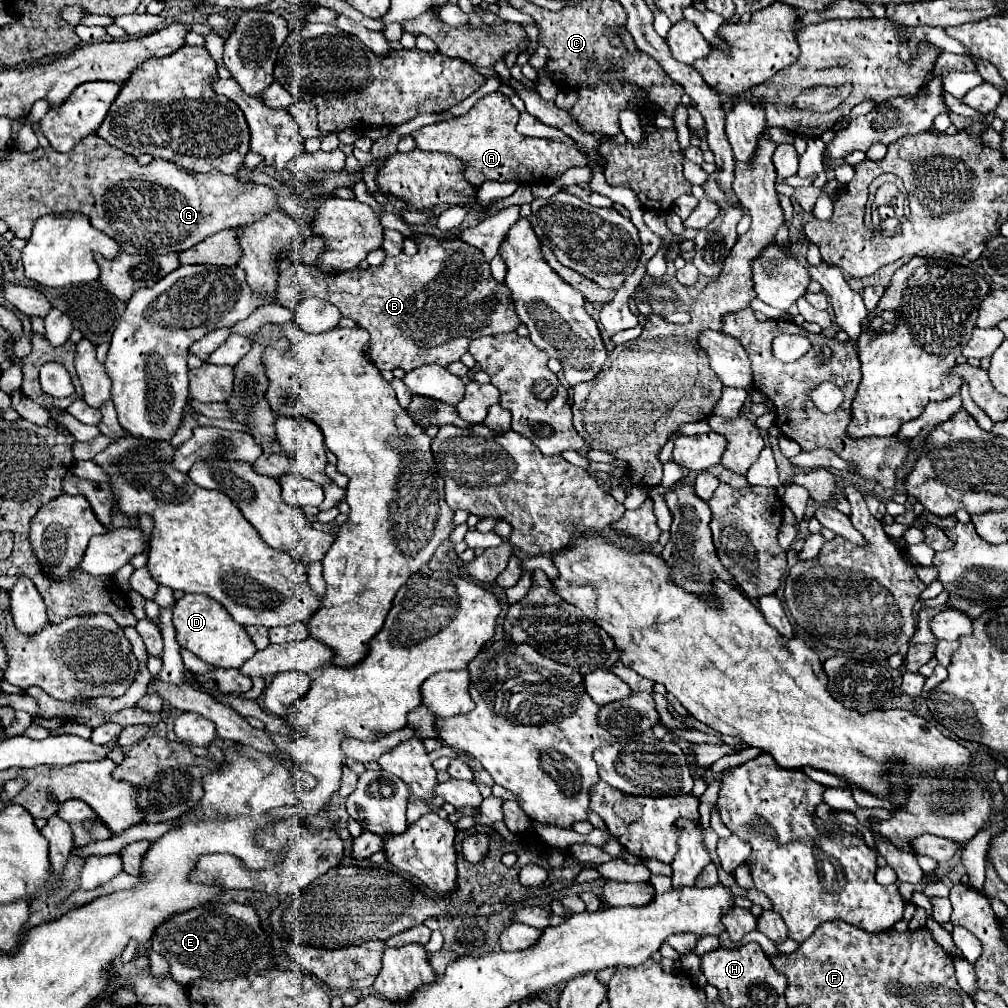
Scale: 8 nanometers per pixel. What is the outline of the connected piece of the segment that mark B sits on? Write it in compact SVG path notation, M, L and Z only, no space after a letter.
M414 233L414 239L418 245L416 255L408 257L400 253L394 257L386 257L384 263L378 267L324 275L316 267L296 263L280 273L280 305L292 309L296 307L296 303L302 303L308 297L320 297L324 301L330 301L340 309L342 317L354 319L358 327L370 333L368 359L378 369L400 367L404 371L412 371L426 363L438 363L442 367L448 367L450 363L460 361L464 353L468 353L472 339L498 333L512 333L522 325L516 315L516 309L512 307L512 299L508 299L508 287L504 287L504 283L492 277L488 261L484 259L484 255L480 255L480 251L476 251L476 247L458 239L438 239L426 233Z

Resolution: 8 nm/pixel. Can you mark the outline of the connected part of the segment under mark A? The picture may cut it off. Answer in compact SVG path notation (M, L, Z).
M496 91L482 97L468 113L426 125L412 133L416 147L422 151L448 153L462 159L466 167L466 179L472 185L482 185L484 181L514 181L514 183L534 183L540 179L558 179L566 169L586 166L586 157L565 143L552 139L526 137L516 131L520 111L510 103L510 99Z

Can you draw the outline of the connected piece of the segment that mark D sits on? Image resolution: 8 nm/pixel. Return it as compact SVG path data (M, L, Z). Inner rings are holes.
M188 593L180 601L176 601L172 623L176 627L176 639L178 639L180 647L192 651L194 655L204 659L212 667L238 669L248 659L252 659L252 655L258 651L254 647L252 639L248 637L248 633L244 631L244 627L240 627L240 623L236 623L228 615L228 611L224 611L224 607L220 607L220 603L216 603L214 599L208 599L206 595Z

